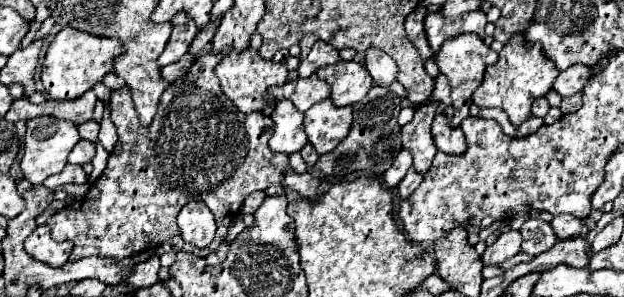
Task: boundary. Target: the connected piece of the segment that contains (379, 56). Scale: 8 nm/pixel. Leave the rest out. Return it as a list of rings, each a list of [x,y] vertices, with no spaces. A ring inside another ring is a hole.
[[[373,46],[365,50],[365,68],[379,86],[389,86],[397,74],[397,66],[393,64],[393,58],[389,58],[383,50],[377,50]]]

